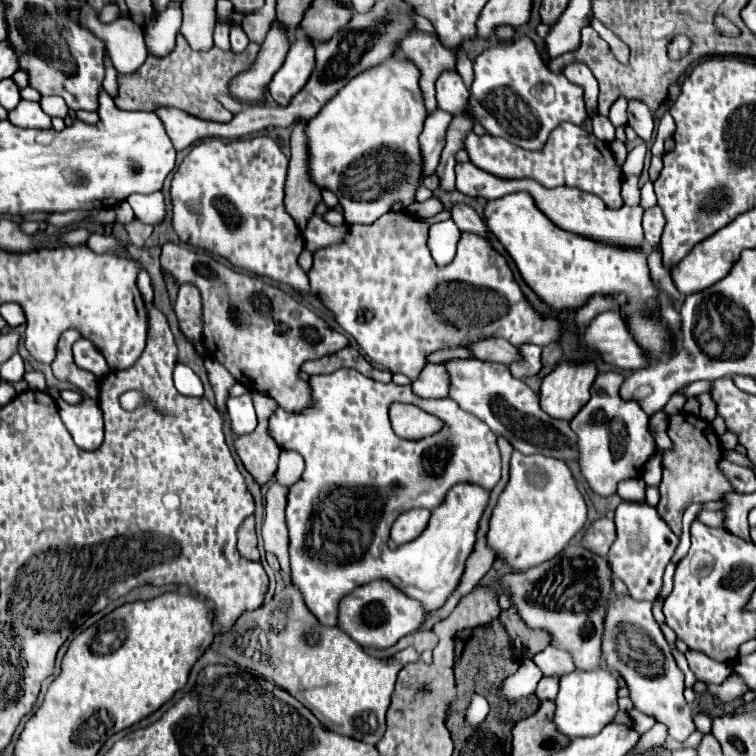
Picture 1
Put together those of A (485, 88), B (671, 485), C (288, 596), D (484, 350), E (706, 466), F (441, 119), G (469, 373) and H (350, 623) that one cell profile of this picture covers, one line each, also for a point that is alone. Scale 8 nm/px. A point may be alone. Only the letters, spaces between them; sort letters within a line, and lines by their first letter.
A
B E
C
D
F
G
H

